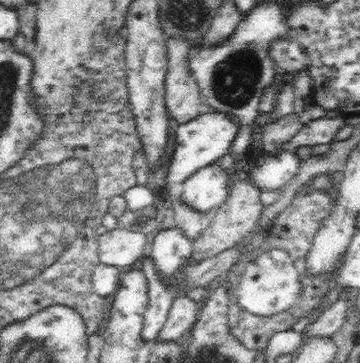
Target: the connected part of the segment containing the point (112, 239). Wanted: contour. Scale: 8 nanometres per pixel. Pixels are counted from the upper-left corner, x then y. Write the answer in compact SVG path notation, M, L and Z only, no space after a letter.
M110 230L97 241L98 262L117 266L136 265L140 258L146 257L150 239L142 232L132 230Z

